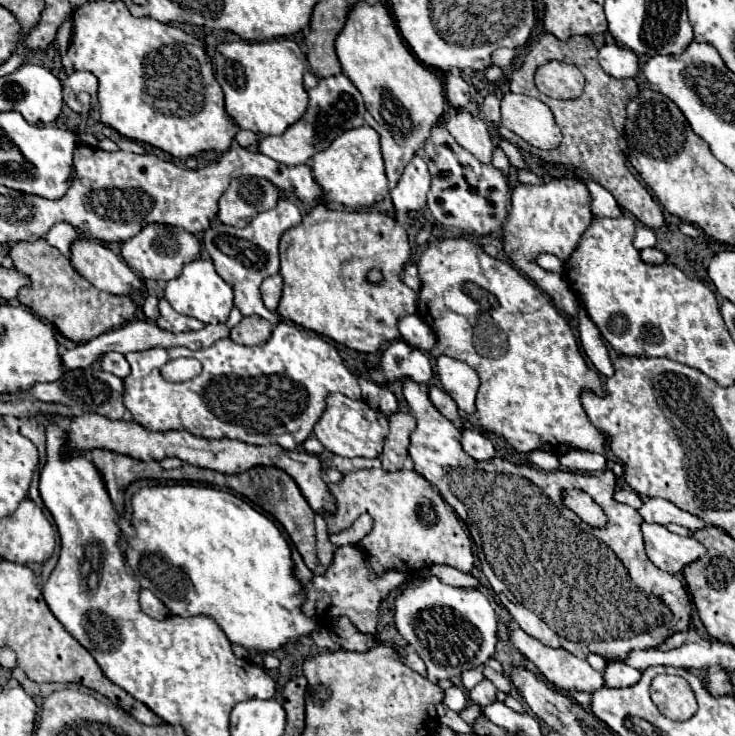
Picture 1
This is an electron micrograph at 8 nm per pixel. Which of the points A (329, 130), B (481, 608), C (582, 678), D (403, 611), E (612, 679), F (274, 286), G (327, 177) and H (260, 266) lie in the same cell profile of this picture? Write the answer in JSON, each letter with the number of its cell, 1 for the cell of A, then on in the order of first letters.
{"A":1,"B":2,"C":3,"D":2,"E":4,"F":5,"G":6,"H":7}

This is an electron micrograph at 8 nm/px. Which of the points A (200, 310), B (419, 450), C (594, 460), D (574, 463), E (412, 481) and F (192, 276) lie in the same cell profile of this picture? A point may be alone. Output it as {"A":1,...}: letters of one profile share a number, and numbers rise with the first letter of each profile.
{"A":1,"B":2,"C":3,"D":3,"E":4,"F":1}

